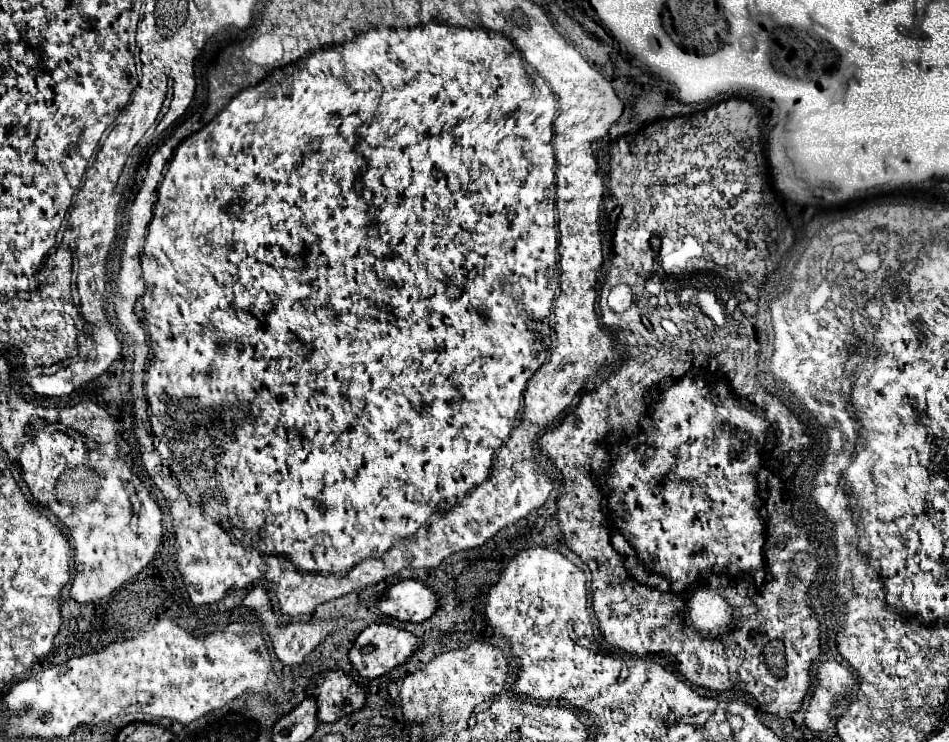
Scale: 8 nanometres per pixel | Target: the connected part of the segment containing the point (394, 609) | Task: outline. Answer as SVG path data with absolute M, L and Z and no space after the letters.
M407 579L391 585L379 603L379 613L387 621L411 621L421 623L429 619L437 609L435 593L421 581Z

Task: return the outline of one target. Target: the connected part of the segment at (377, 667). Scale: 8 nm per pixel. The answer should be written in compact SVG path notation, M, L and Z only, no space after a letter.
M381 623L381 625L369 625L363 633L359 633L359 637L353 641L353 647L349 649L349 661L353 665L353 669L367 679L375 679L381 677L383 673L391 671L393 667L401 665L403 661L407 661L415 647L417 647L419 639L413 633L401 631L397 627L393 627L391 623Z

